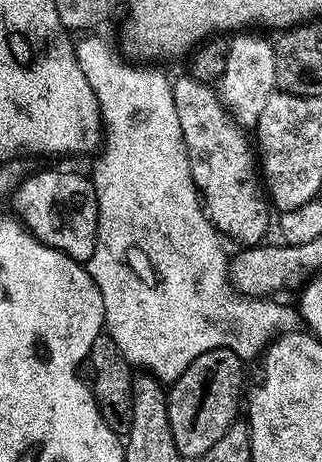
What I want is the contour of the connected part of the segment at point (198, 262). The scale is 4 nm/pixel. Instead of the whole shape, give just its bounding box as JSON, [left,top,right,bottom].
[74,36,300,384]

